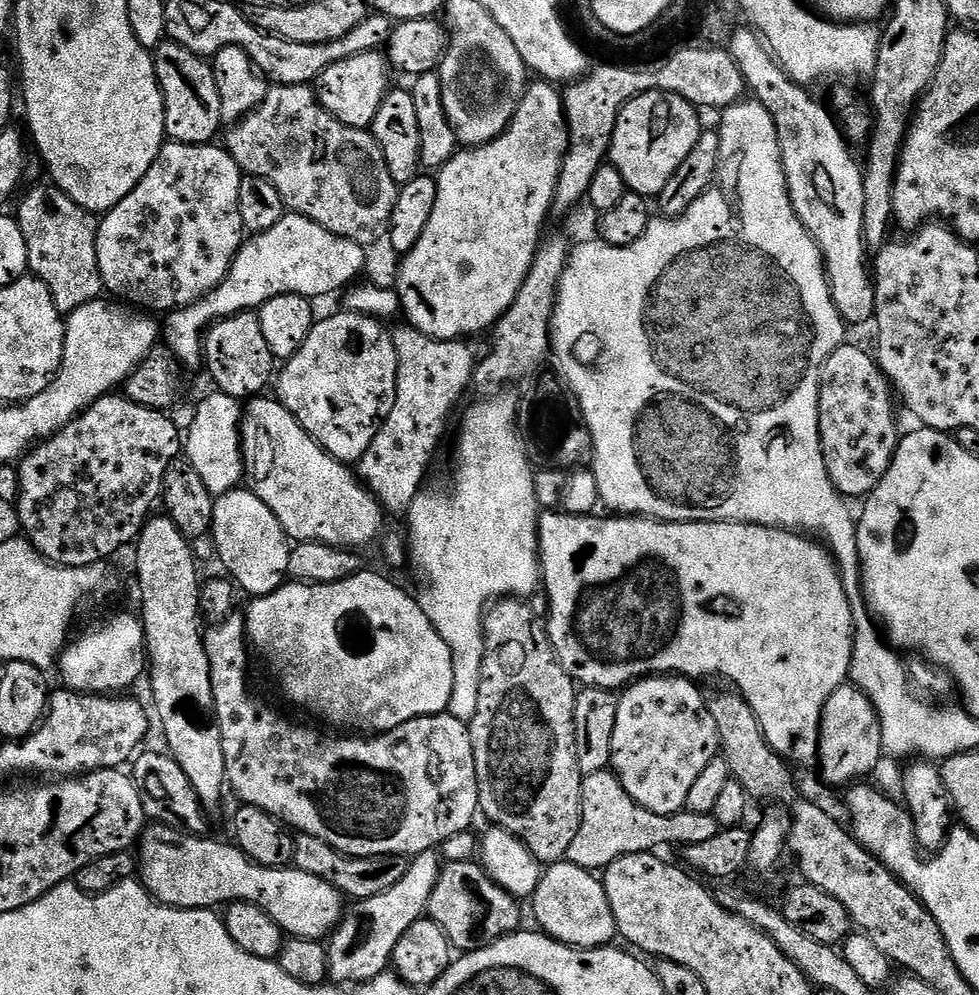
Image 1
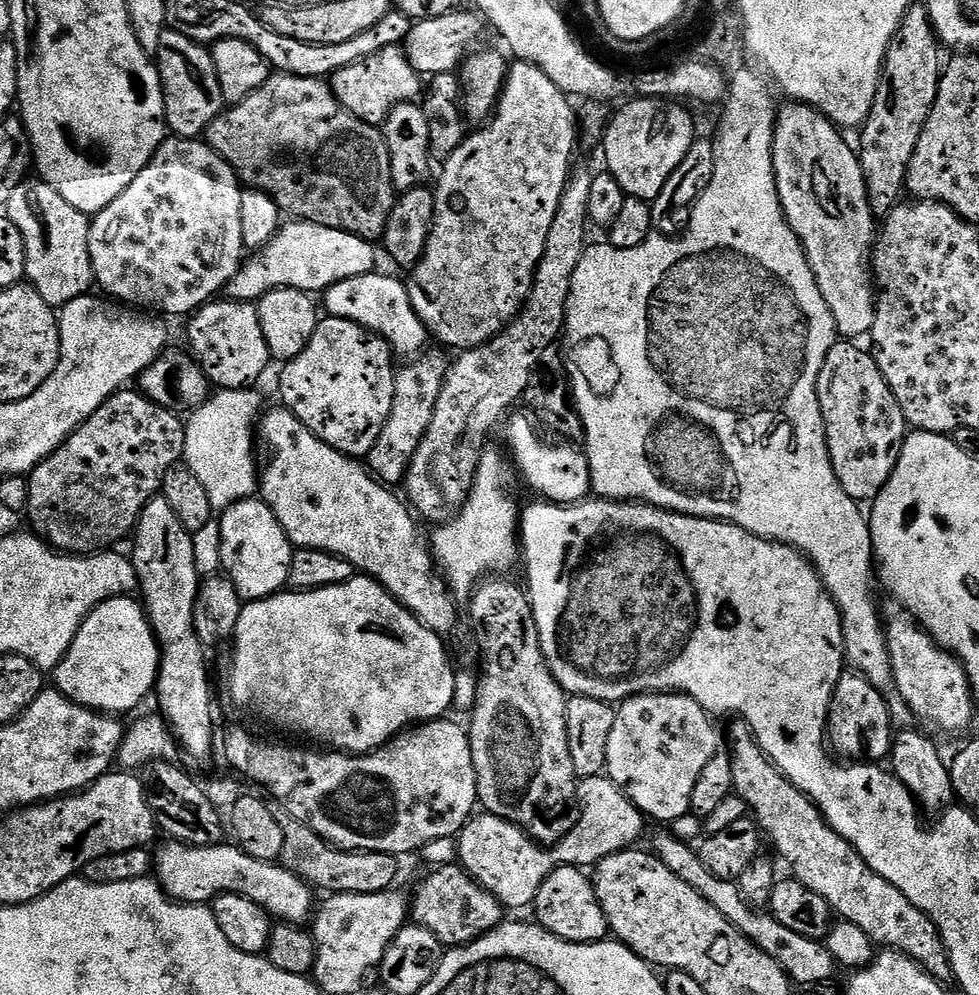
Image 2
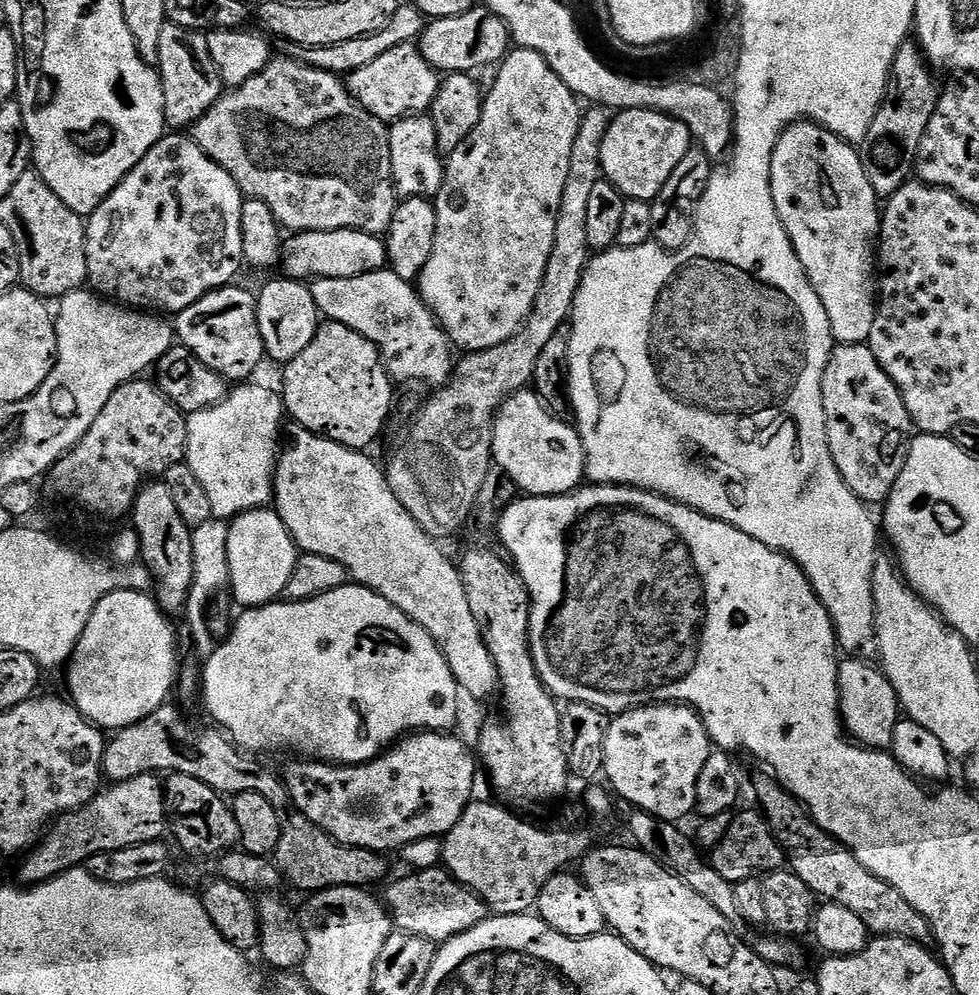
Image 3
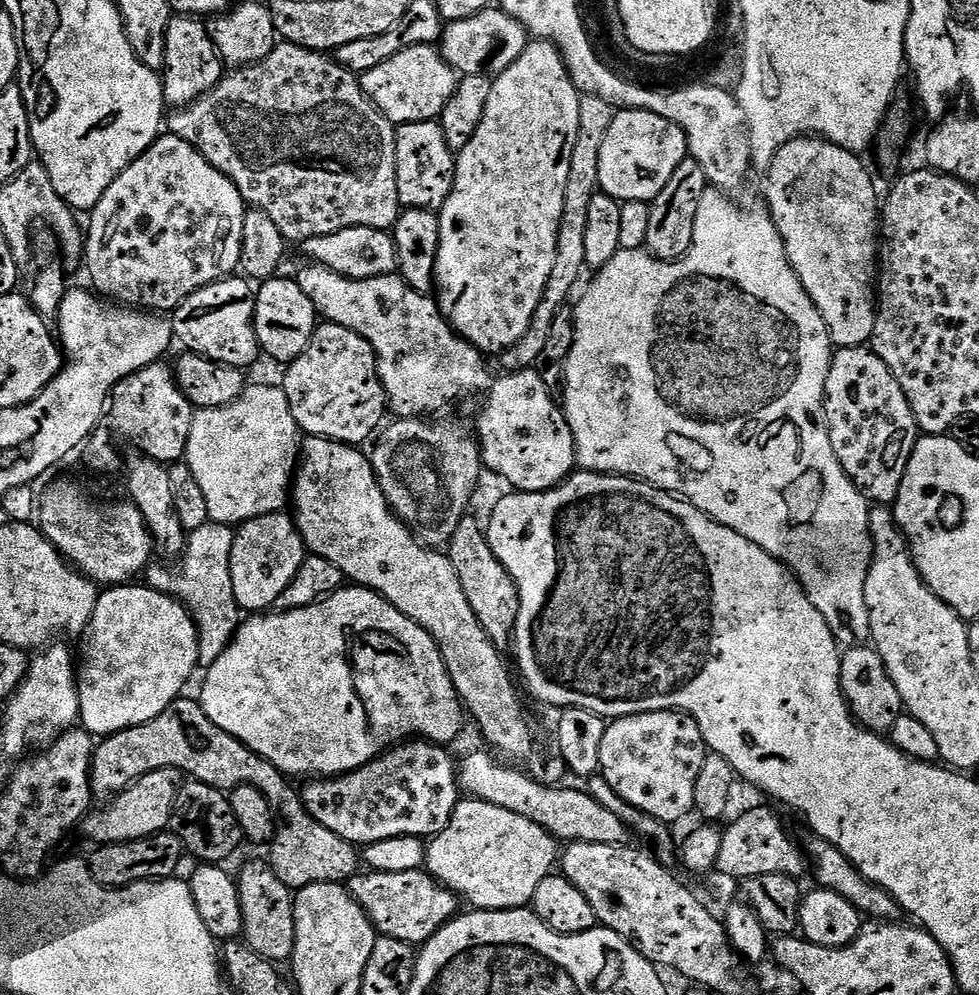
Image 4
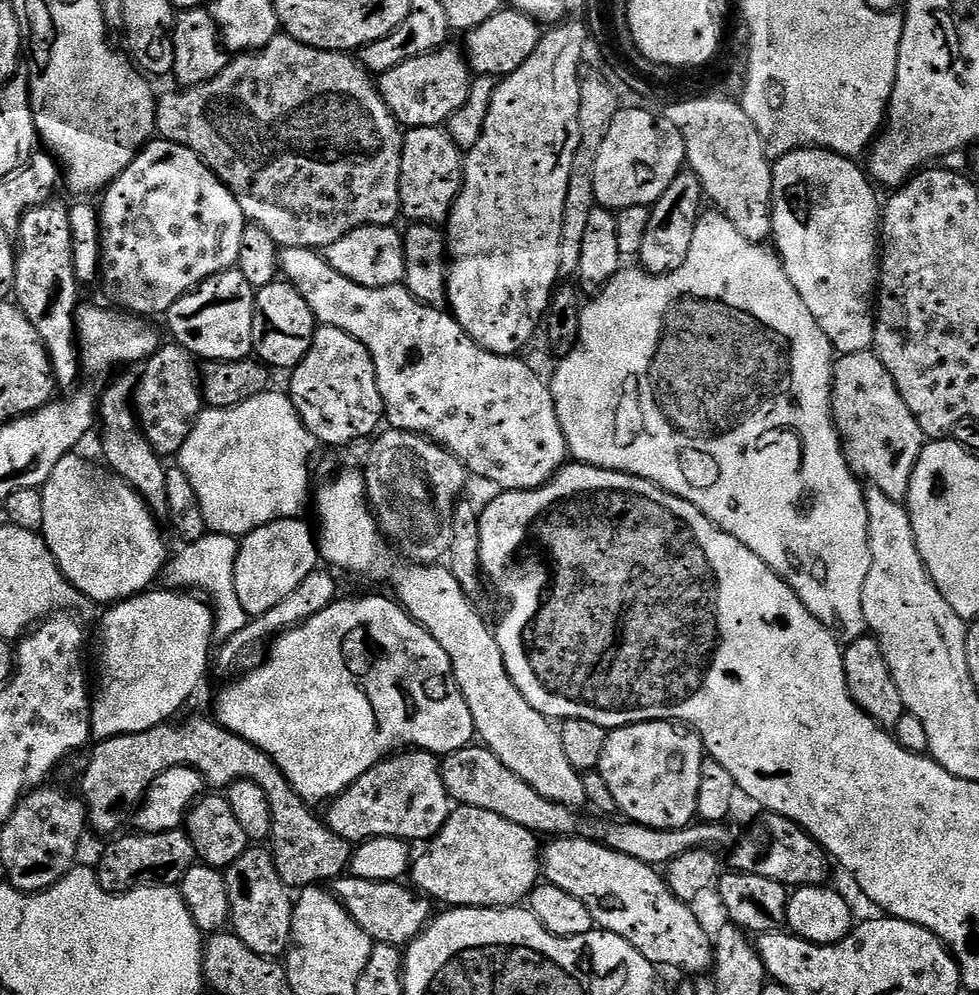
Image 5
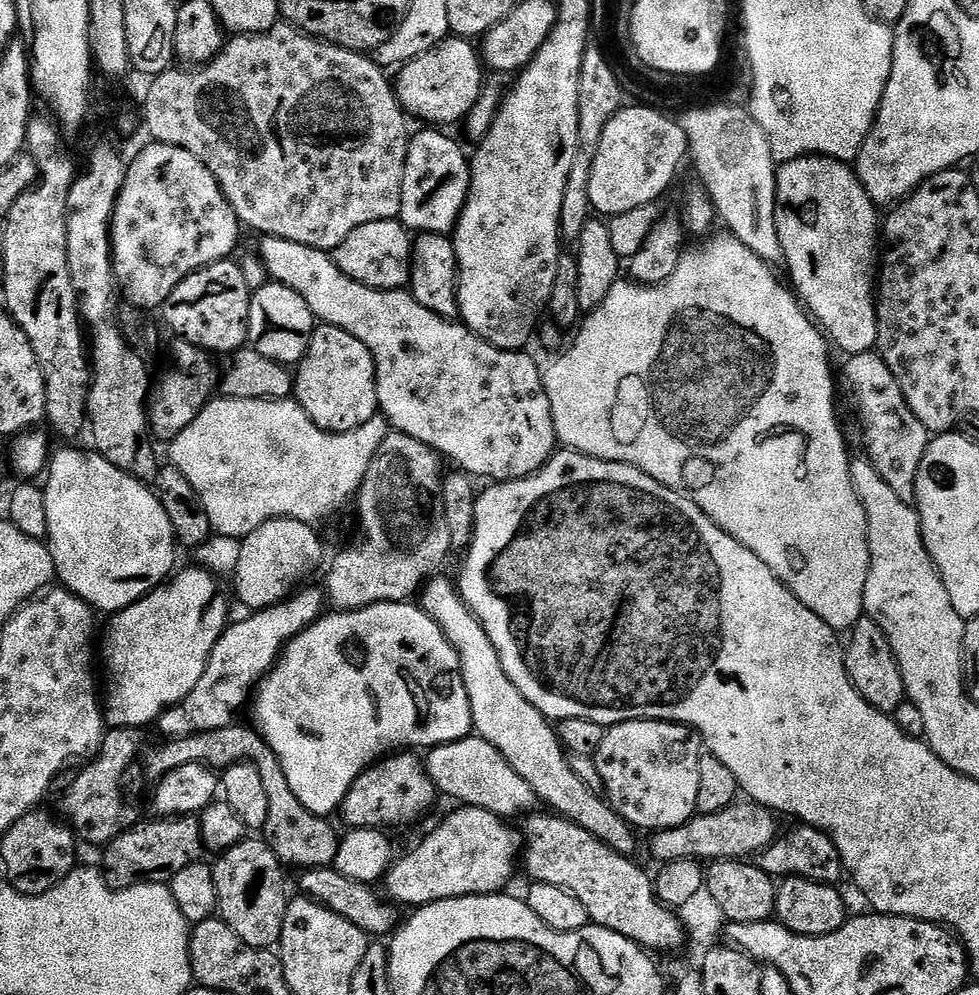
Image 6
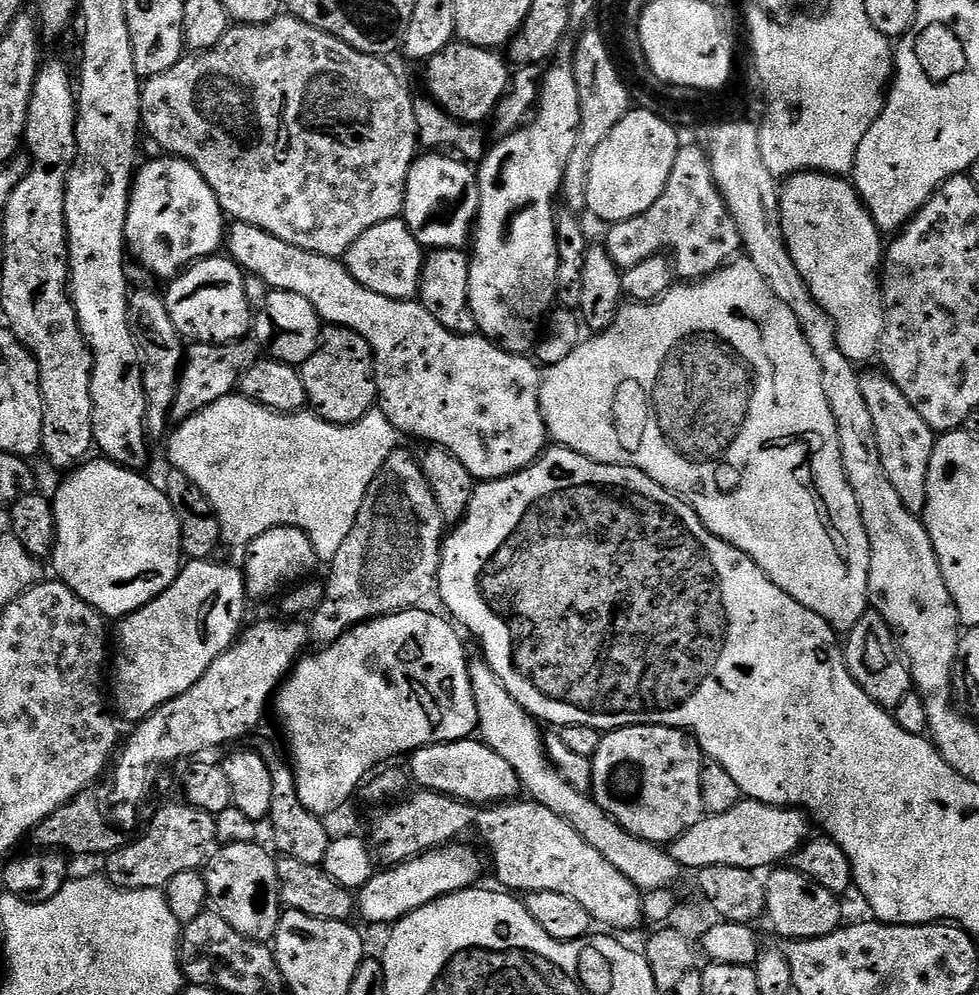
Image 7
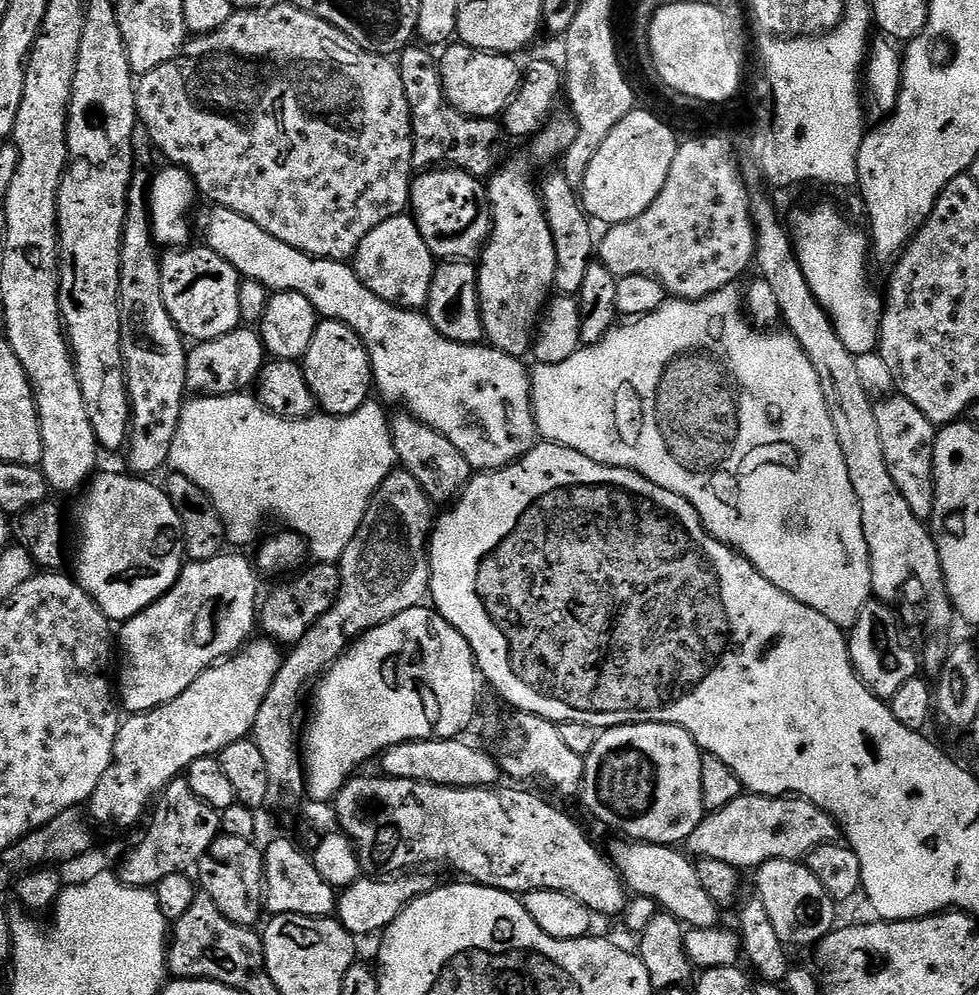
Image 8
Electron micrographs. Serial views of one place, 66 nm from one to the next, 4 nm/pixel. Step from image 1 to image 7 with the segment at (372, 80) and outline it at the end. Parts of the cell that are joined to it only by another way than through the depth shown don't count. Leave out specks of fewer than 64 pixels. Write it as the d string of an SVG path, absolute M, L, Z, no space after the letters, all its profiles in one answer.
M453 42L427 61L425 68L428 68L424 72L424 80L428 83L427 95L441 110L463 124L483 125L483 120L487 121L493 115L509 89L509 61L499 51L490 48Z

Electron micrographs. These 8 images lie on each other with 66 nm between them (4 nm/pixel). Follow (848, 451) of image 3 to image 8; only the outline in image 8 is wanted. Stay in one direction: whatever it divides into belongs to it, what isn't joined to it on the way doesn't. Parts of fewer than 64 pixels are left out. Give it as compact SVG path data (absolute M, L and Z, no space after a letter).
M891 394L885 400L875 401L874 418L878 418L878 434L882 437L882 454L886 454L886 470L894 478L894 486L906 498L907 505L919 520L931 521L934 510L934 446L936 445L937 425L932 424L910 402L899 394Z

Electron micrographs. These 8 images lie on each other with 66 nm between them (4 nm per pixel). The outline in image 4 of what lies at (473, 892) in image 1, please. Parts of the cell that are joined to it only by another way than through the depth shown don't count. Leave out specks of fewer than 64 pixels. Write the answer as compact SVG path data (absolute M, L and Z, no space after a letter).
M424 868L402 870L402 874L364 870L347 881L346 887L379 935L413 946L422 946L434 938L436 931L455 920L462 908L460 897L439 884Z

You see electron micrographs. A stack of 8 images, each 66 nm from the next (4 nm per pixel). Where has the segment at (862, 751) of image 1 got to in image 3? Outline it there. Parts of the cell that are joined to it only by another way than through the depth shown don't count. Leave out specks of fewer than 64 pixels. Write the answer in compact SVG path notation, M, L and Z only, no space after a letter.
M864 658L841 659L838 664L838 690L840 718L845 733L865 748L891 749L894 726L902 719L902 709L894 686L890 686L883 671L875 663Z

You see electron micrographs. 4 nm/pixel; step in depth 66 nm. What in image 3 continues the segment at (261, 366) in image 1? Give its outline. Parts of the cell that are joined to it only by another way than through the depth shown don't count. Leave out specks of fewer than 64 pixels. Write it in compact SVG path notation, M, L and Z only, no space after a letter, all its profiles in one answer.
M225 286L207 292L203 298L194 302L192 306L174 316L174 336L183 347L190 349L199 360L210 370L222 374L229 382L248 382L260 368L260 363L265 363L266 353L262 342L262 330L258 330L258 314L256 313L257 297L252 296L244 288Z

